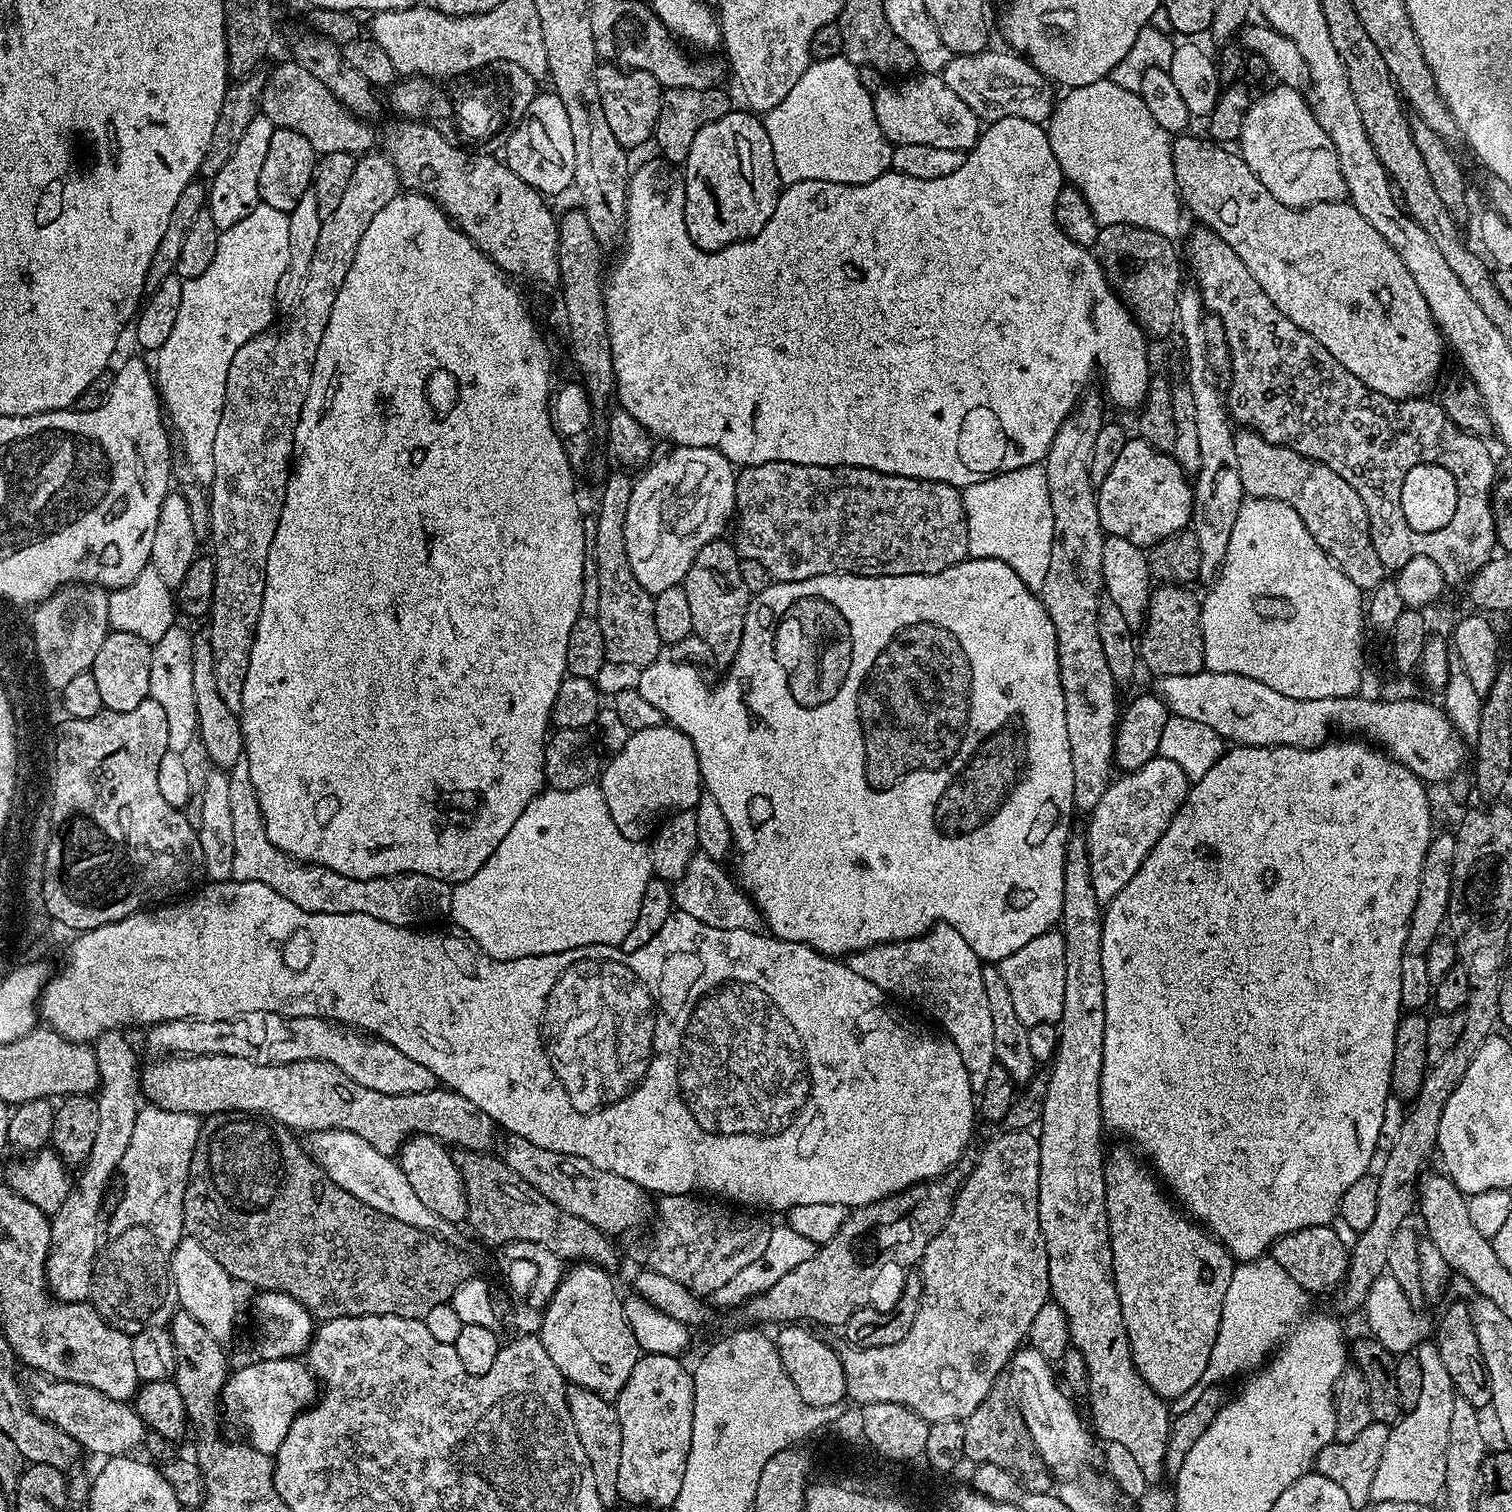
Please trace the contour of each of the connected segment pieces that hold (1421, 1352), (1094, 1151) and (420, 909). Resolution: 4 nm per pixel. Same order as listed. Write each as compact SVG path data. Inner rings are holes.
M1421 1343L1414 1354L1418 1358L1418 1366L1422 1366L1422 1394L1418 1397L1418 1406L1407 1409L1388 1429L1382 1462L1378 1462L1374 1483L1370 1485L1372 1504L1414 1502L1435 1505L1444 1490L1446 1437L1450 1431L1454 1402L1458 1397L1450 1382L1450 1373L1438 1354L1436 1343Z
M1069 835L1068 845L1064 851L1064 869L1062 870L1062 914L1060 915L1059 927L1064 934L1064 945L1066 946L1066 994L1062 998L1062 1018L1058 1025L1056 1037L1056 1055L1050 1061L1049 1082L1046 1086L1046 1102L1042 1106L1042 1114L1038 1125L1038 1139L1040 1141L1040 1173L1038 1174L1038 1222L1042 1226L1042 1238L1046 1242L1046 1254L1048 1255L1048 1269L1050 1270L1050 1296L1055 1304L1064 1311L1068 1319L1068 1338L1071 1347L1078 1348L1082 1358L1086 1358L1086 1374L1088 1375L1088 1394L1086 1403L1092 1411L1090 1424L1095 1435L1102 1438L1101 1441L1113 1440L1126 1446L1126 1451L1138 1461L1142 1474L1150 1482L1156 1482L1166 1476L1164 1459L1168 1449L1168 1435L1173 1417L1168 1416L1169 1405L1138 1374L1134 1366L1134 1358L1130 1354L1130 1342L1126 1334L1126 1322L1122 1322L1122 1306L1118 1302L1118 1290L1114 1282L1114 1266L1112 1265L1112 1251L1110 1250L1110 1230L1106 1218L1106 1190L1104 1185L1104 1162L1106 1159L1106 1147L1100 1141L1100 1135L1105 1135L1104 1119L1100 1110L1100 1079L1102 1078L1102 1034L1106 1030L1106 998L1104 997L1104 983L1102 982L1102 904L1096 900L1094 888L1090 880L1090 859L1087 857L1087 842L1083 835Z
M241 758L234 762L228 772L230 782L230 810L234 817L234 870L232 879L242 882L262 882L262 886L270 886L270 890L278 890L282 898L294 902L307 912L314 914L370 914L370 918L378 918L382 922L390 922L399 928L416 928L417 926L432 926L435 920L440 920L452 911L453 885L442 882L438 878L430 878L426 874L403 872L397 876L379 876L373 880L346 878L329 868L317 864L301 864L286 853L278 850L270 838L266 838L266 826L262 818L262 810L258 806L258 796L254 794L254 782L250 782L248 763Z

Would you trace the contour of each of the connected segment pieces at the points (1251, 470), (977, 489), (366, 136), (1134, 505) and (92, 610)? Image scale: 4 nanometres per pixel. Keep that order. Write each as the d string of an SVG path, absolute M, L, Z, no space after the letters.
M1237 431L1234 454L1238 454L1238 474L1245 493L1249 497L1271 496L1273 500L1284 500L1298 510L1306 530L1310 530L1321 550L1331 556L1354 586L1373 590L1386 578L1384 563L1378 558L1378 550L1374 550L1368 529L1368 511L1350 482L1338 478L1330 466L1306 458L1286 446L1272 444L1257 432Z
M1043 463L1031 464L1018 470L997 472L982 482L963 489L966 526L968 527L968 554L973 560L997 560L1006 562L1024 585L1039 593L1046 582L1046 569L1050 566L1050 550L1054 542L1054 510L1050 506L1050 490Z
M288 58L285 64L280 64L271 73L267 73L264 81L264 93L260 99L260 112L270 118L270 122L277 128L294 130L314 146L317 154L334 154L335 152L351 152L353 154L364 154L369 151L372 143L377 143L378 132L372 128L367 128L365 121L359 116L353 116L347 108L343 108L310 74L307 70L302 70L299 62Z
M1142 438L1128 439L1126 446L1122 446L1122 454L1118 454L1118 462L1110 466L1110 474L1106 474L1104 481L1096 488L1101 529L1107 535L1126 538L1126 542L1134 542L1145 550L1189 527L1192 519L1192 500L1193 485L1175 457L1166 452L1159 452Z
M69 584L60 587L50 598L35 605L31 617L36 619L40 657L52 684L66 684L78 674L91 669L98 649L108 637L108 592L91 584Z

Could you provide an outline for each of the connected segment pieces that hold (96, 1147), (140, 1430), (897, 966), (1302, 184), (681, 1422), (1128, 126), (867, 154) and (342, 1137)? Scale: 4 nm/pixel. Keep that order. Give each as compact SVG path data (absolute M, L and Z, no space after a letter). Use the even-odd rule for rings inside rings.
M112 1029L104 1031L94 1042L92 1049L100 1076L96 1096L98 1133L80 1170L82 1172L73 1183L72 1192L51 1217L51 1246L46 1270L48 1291L64 1304L82 1304L91 1297L92 1278L104 1238L104 1218L101 1218L104 1194L125 1156L140 1109L140 1061L123 1036L119 1029Z
M35 1370L21 1371L18 1379L24 1398L34 1414L70 1434L70 1438L74 1438L74 1442L78 1442L85 1453L93 1452L99 1458L126 1456L135 1453L135 1448L143 1445L146 1429L131 1403L110 1398L102 1394L102 1390L94 1390L94 1386L54 1380Z
M933 924L923 936L895 940L893 944L875 944L861 952L853 952L846 963L854 974L866 978L866 982L874 982L874 986L887 992L889 997L905 1000L933 1016L940 1023L939 1031L952 1040L958 1054L962 1054L962 1066L968 1071L973 1093L978 1094L982 1086L986 1086L990 1066L997 1062L994 1022L990 1018L990 1002L986 1002L986 986L982 982L985 965L954 926Z
M1282 83L1275 87L1249 103L1238 141L1239 155L1254 170L1258 182L1286 206L1302 209L1318 202L1344 200L1348 187L1338 150L1330 134L1318 126L1305 93Z
M649 1352L641 1355L640 1360L634 1366L634 1371L630 1378L626 1378L626 1386L622 1386L620 1395L616 1397L616 1413L618 1422L622 1426L622 1459L618 1461L618 1494L623 1503L628 1504L653 1504L656 1508L671 1509L678 1498L678 1490L682 1490L682 1478L686 1478L686 1458L690 1454L690 1438L694 1430L694 1382L692 1381L692 1372L684 1365L683 1359L666 1354L654 1354Z
M1109 78L1090 82L1090 86L1069 88L1063 95L1064 101L1055 105L1046 131L1065 181L1079 188L1088 199L1090 210L1094 210L1094 218L1102 226L1129 224L1154 230L1154 234L1162 234L1174 242L1179 241L1182 201L1174 178L1173 137L1150 114L1140 93L1126 90Z
M843 54L809 63L794 90L763 117L781 185L803 180L865 184L889 171L894 146L874 118L872 97L858 82L856 65Z
M335 1128L309 1132L306 1136L306 1147L313 1160L326 1162L324 1164L325 1176L328 1176L336 1185L342 1186L348 1193L353 1194L359 1201L373 1207L374 1210L441 1238L450 1238L448 1236L456 1232L455 1225L438 1218L432 1210L427 1209L419 1201L418 1194L411 1188L398 1162L391 1156L379 1154L370 1142L359 1137L358 1134Z

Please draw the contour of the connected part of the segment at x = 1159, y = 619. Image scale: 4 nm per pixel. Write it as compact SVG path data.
M1161 583L1153 587L1152 596L1148 599L1148 615L1138 636L1138 656L1146 667L1152 671L1153 677L1166 675L1190 675L1205 671L1204 643L1202 642L1202 626L1200 625L1201 597L1192 593L1193 589L1179 584Z

